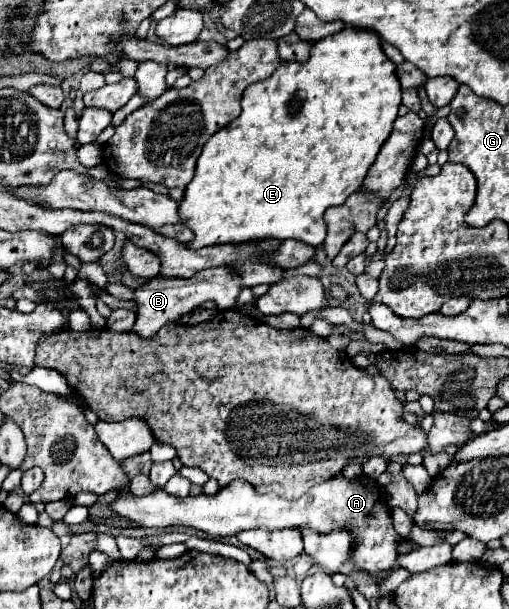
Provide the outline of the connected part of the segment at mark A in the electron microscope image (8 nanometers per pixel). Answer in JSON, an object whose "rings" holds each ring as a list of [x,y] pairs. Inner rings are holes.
{"rings":[[[343,475],[331,477],[329,481],[315,485],[295,501],[281,499],[273,493],[261,495],[247,481],[231,481],[231,485],[221,487],[217,495],[201,493],[177,499],[165,493],[163,489],[157,489],[143,497],[121,495],[111,503],[111,507],[121,517],[127,517],[141,527],[165,529],[171,525],[185,525],[217,537],[235,537],[245,529],[257,529],[257,527],[271,531],[307,527],[319,533],[331,533],[345,527],[351,535],[349,563],[367,573],[391,571],[399,555],[397,545],[401,535],[393,527],[385,487],[381,487],[379,483],[371,483],[365,477],[359,479],[347,479]]]}

